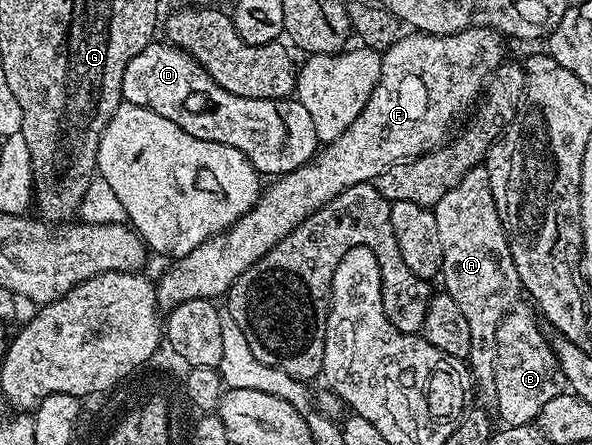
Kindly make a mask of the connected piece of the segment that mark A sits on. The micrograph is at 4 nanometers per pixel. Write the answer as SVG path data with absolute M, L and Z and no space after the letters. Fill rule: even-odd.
M487 165L476 166L434 207L438 220L438 236L442 240L442 279L443 289L462 308L466 321L470 324L470 352L467 356L468 372L472 375L474 394L480 397L479 405L492 408L496 405L496 357L498 356L498 328L508 311L517 305L522 298L522 287L518 268L514 268L514 256L510 252L508 237L504 225L494 204L494 192L490 192L490 176Z

